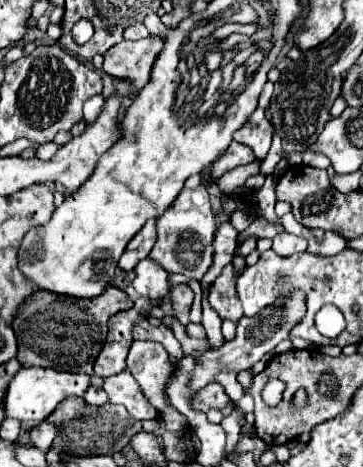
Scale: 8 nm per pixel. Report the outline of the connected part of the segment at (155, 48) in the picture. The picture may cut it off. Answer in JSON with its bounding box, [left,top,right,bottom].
[104,37,164,91]

